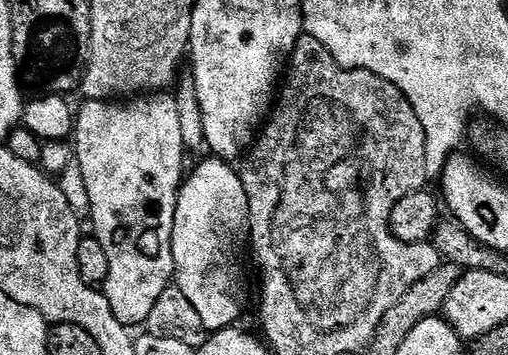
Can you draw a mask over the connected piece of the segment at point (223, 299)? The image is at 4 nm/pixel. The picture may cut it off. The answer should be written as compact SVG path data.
M203 160L195 169L190 169L189 175L184 179L180 189L179 197L177 198L177 210L173 218L173 242L171 249L173 250L173 262L175 263L175 274L173 277L174 283L181 290L181 294L185 294L185 298L189 298L189 302L193 302L194 308L197 309L197 314L201 318L201 322L207 327L208 333L220 332L223 328L229 328L240 323L239 315L243 312L243 276L238 272L239 268L239 248L235 243L239 239L246 237L249 232L249 202L245 194L245 186L243 185L242 175L238 171L235 172L223 160Z

